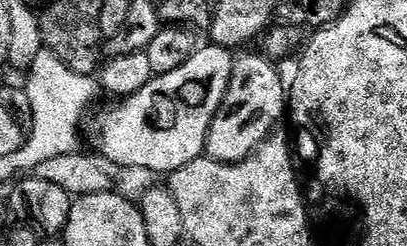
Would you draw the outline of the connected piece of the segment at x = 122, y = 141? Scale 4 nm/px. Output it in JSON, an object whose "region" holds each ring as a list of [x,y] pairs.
{"region":[[[212,43],[200,46],[192,56],[188,57],[179,67],[174,71],[158,74],[150,80],[145,87],[140,88],[133,96],[124,98],[121,102],[115,103],[113,107],[109,108],[106,112],[99,112],[91,123],[91,139],[96,149],[109,161],[121,165],[123,167],[135,167],[137,169],[145,169],[155,173],[162,173],[168,175],[178,170],[179,167],[186,166],[191,163],[195,158],[201,157],[205,152],[206,132],[210,129],[210,123],[213,122],[214,115],[217,114],[218,108],[221,106],[222,99],[226,97],[226,91],[229,89],[231,71],[233,70],[233,62],[235,55],[232,50],[221,48]]]}

